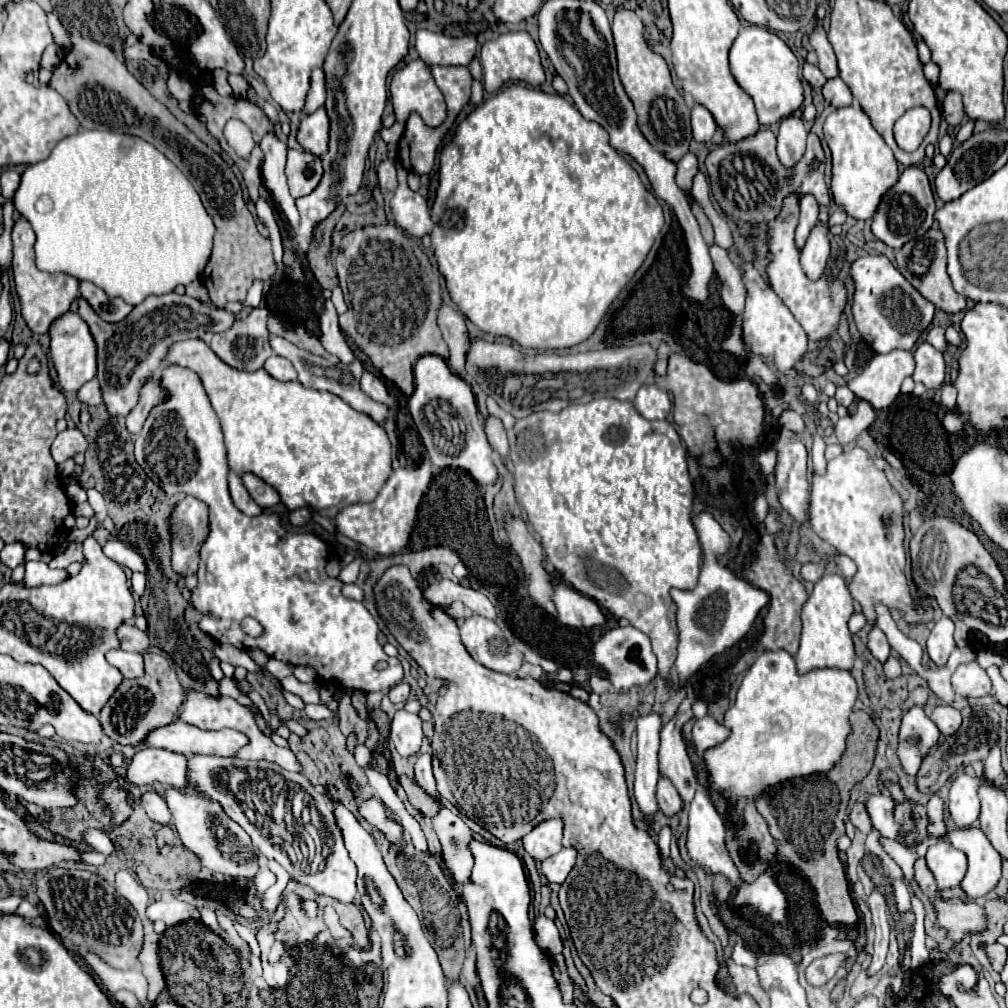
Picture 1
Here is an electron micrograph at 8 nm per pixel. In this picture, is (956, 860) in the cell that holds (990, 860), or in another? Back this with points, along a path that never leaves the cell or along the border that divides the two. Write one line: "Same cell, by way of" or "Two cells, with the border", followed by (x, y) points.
Two cells, with the border (929, 846), (932, 846), (933, 844), (939, 842), (946, 842), (950, 845), (953, 845), (956, 849), (963, 851), (966, 854), (967, 871), (960, 885)

